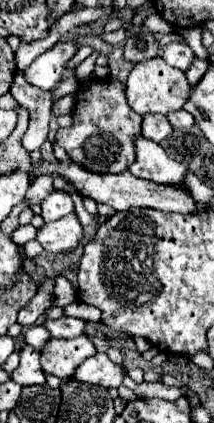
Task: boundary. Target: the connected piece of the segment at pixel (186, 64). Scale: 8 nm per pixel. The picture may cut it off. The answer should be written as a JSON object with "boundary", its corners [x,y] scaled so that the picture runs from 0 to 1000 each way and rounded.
{"boundary":[[[794,99],[794,104],[766,113],[757,137],[766,137],[794,156],[869,170],[869,165],[888,161],[888,151],[907,147],[916,132],[907,132],[897,113],[888,113],[869,99]]]}

